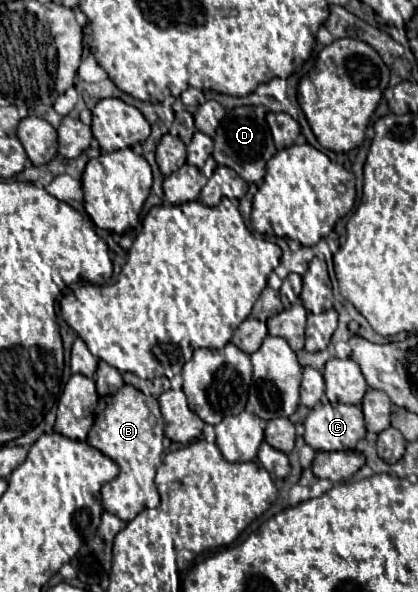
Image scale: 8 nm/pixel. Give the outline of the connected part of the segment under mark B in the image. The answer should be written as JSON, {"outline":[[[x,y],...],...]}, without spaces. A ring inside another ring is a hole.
{"outline":[[[123,385],[121,391],[101,397],[99,405],[95,407],[95,423],[87,435],[87,443],[119,465],[121,475],[109,483],[113,489],[111,495],[103,493],[105,511],[117,515],[123,521],[131,521],[145,507],[159,505],[159,493],[153,479],[163,459],[163,419],[157,399],[143,395],[133,385]]]}

